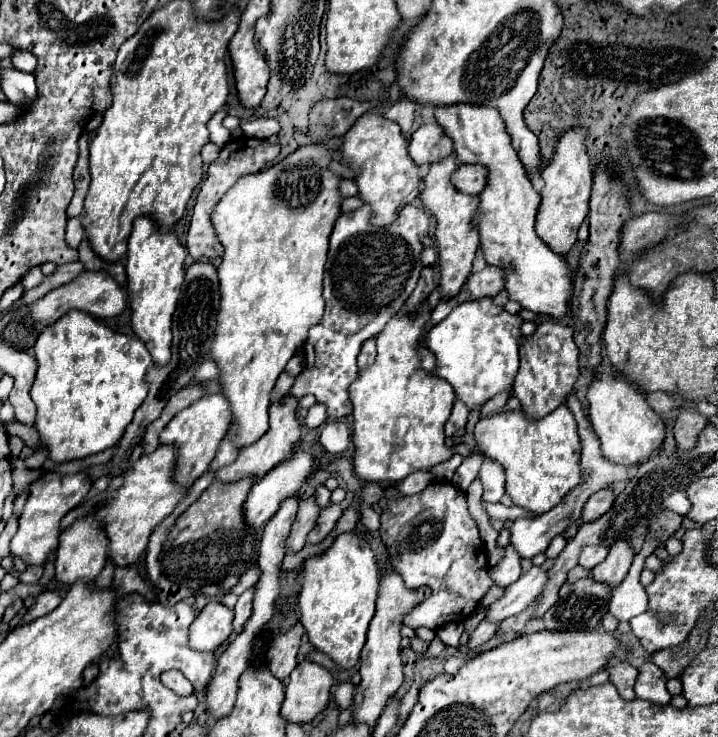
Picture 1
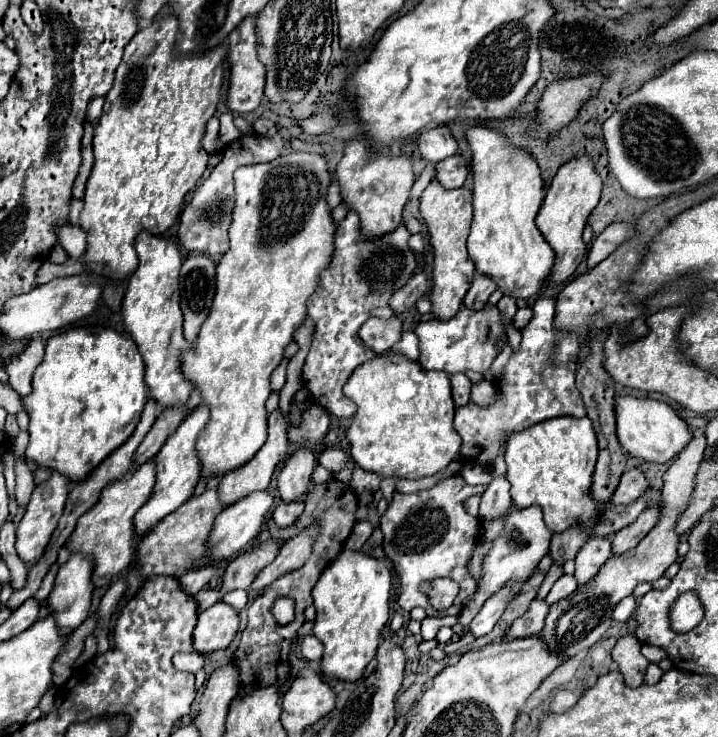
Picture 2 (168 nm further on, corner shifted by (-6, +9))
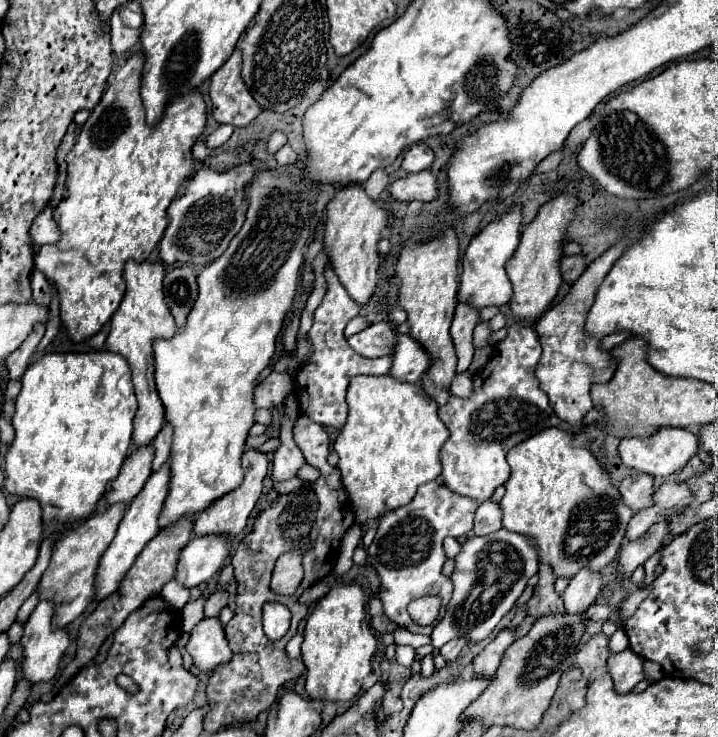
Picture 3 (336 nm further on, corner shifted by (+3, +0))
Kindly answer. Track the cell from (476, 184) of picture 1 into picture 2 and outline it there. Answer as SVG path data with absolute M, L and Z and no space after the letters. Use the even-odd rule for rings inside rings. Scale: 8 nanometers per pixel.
M453 155L449 159L443 159L435 163L435 179L445 187L445 189L457 189L463 187L467 181L469 169L465 167L465 159L459 159L459 155Z

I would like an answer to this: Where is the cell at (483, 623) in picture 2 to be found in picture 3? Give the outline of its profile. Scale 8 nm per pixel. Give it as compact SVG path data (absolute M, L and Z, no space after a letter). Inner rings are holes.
M464 638L450 640L448 644L444 644L444 646L440 648L440 654L442 654L446 660L454 660L454 658L458 658L460 650L462 650L466 644L468 644L468 640L464 640Z

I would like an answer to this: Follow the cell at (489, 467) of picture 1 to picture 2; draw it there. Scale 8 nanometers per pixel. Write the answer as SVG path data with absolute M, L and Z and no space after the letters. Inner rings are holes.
M505 475L493 477L493 481L489 483L487 491L481 497L481 507L479 507L481 521L493 521L493 519L507 515L507 511L513 505L509 489L511 489L511 485L509 485Z

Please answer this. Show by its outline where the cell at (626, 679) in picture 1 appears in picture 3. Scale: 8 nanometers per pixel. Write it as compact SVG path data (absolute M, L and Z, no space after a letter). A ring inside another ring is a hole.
M630 648L618 654L610 654L608 658L608 674L614 680L616 692L628 694L632 688L644 680L644 668L642 668L642 656L636 656Z

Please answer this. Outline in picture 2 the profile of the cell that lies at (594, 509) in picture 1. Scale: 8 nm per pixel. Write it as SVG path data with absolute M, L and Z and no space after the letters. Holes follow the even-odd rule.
M629 469L623 473L621 477L621 483L613 495L613 503L615 505L629 505L629 503L635 503L645 491L647 491L647 479L643 475L641 469Z

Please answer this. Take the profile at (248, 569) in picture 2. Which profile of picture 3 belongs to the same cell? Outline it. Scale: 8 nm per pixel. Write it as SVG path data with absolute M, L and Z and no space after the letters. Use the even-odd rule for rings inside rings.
M212 594L206 602L206 608L204 608L204 614L206 616L218 616L218 612L228 604L228 594Z

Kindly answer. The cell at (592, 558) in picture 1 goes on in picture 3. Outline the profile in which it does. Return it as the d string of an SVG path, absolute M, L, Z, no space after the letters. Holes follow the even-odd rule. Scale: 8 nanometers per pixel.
M582 568L570 580L568 588L562 594L566 612L572 612L572 614L584 612L600 594L600 590L602 590L602 572L592 572L590 568Z

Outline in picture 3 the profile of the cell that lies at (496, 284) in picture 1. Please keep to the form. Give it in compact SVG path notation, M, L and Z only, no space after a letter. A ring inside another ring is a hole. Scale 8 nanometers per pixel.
M460 302L456 306L456 314L454 314L454 322L450 328L452 340L454 340L454 348L456 348L456 356L458 356L458 366L456 372L464 374L472 362L474 356L474 346L472 346L472 330L480 320L480 310Z

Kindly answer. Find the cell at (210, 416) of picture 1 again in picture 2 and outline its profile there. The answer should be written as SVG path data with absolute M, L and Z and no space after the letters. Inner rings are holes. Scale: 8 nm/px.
M199 405L193 413L189 413L183 419L183 423L177 427L177 431L167 439L163 449L157 453L157 457L155 457L157 481L155 481L153 493L147 499L147 503L133 517L137 537L147 535L159 521L163 521L169 513L179 509L193 495L193 489L199 481L199 459L195 453L195 441L197 441L197 435L203 431L207 419L209 419L209 409L205 405Z

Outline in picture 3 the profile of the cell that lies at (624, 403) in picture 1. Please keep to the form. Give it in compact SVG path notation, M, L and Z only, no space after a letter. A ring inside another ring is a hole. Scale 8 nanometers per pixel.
M658 428L656 432L652 432L646 438L640 438L640 436L622 438L620 446L618 446L618 454L628 468L650 474L654 478L666 478L666 476L670 476L670 474L674 474L686 466L686 462L696 454L698 444L700 444L698 436L694 436L688 430Z

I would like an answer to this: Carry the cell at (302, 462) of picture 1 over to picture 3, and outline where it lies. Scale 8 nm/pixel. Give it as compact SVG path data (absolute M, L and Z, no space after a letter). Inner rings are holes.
M194 536L180 552L176 580L188 588L212 580L230 556L228 536Z

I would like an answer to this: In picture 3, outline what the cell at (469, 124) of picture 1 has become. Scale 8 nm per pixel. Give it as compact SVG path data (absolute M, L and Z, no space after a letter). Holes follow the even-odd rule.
M518 204L510 206L502 216L488 222L470 242L462 262L462 276L460 276L460 290L458 300L472 304L476 308L486 306L504 306L512 298L512 282L506 274L506 264L516 254L520 244L520 228L522 228L522 208Z

